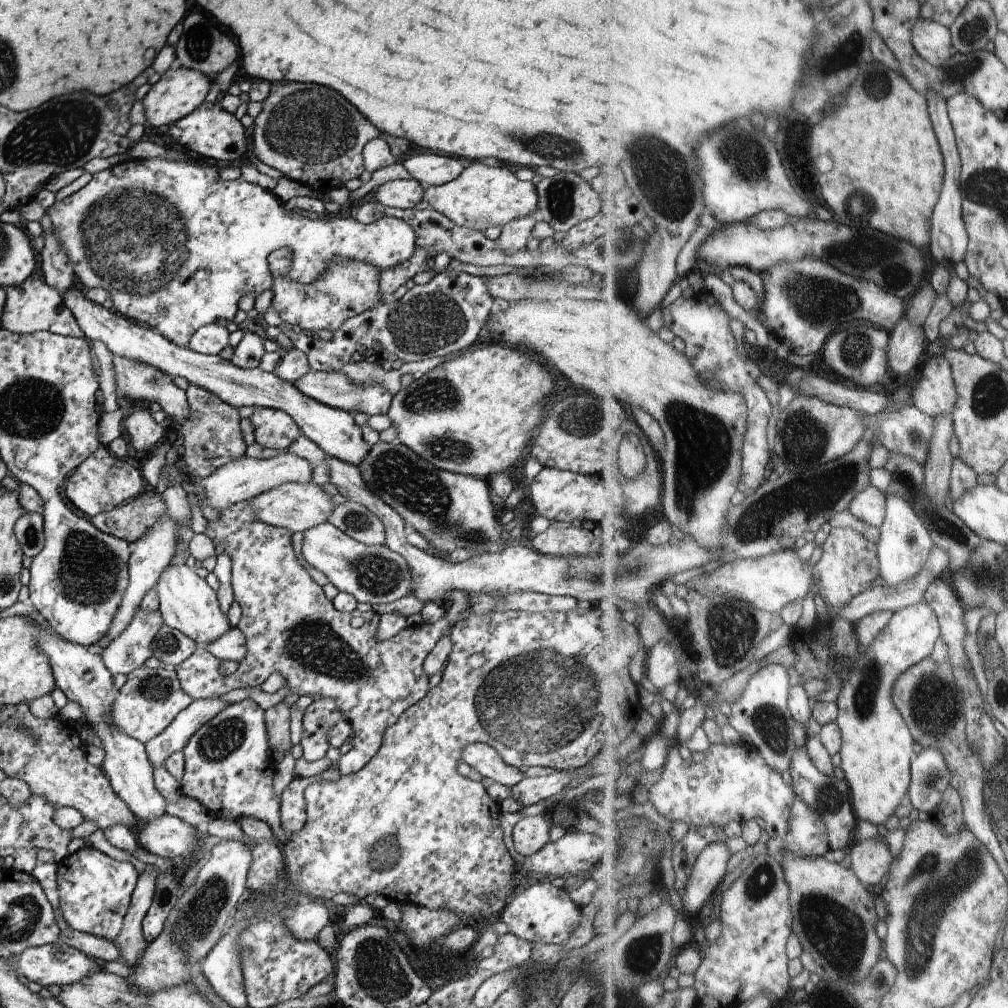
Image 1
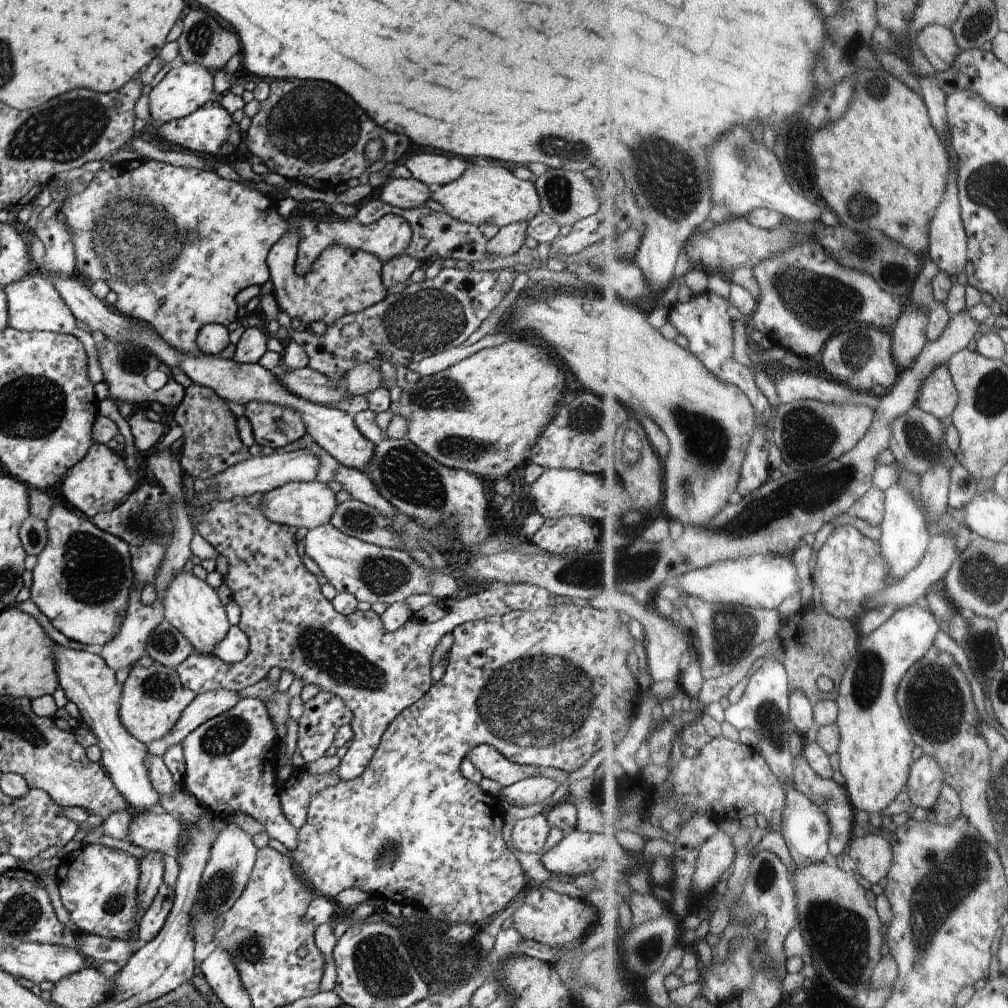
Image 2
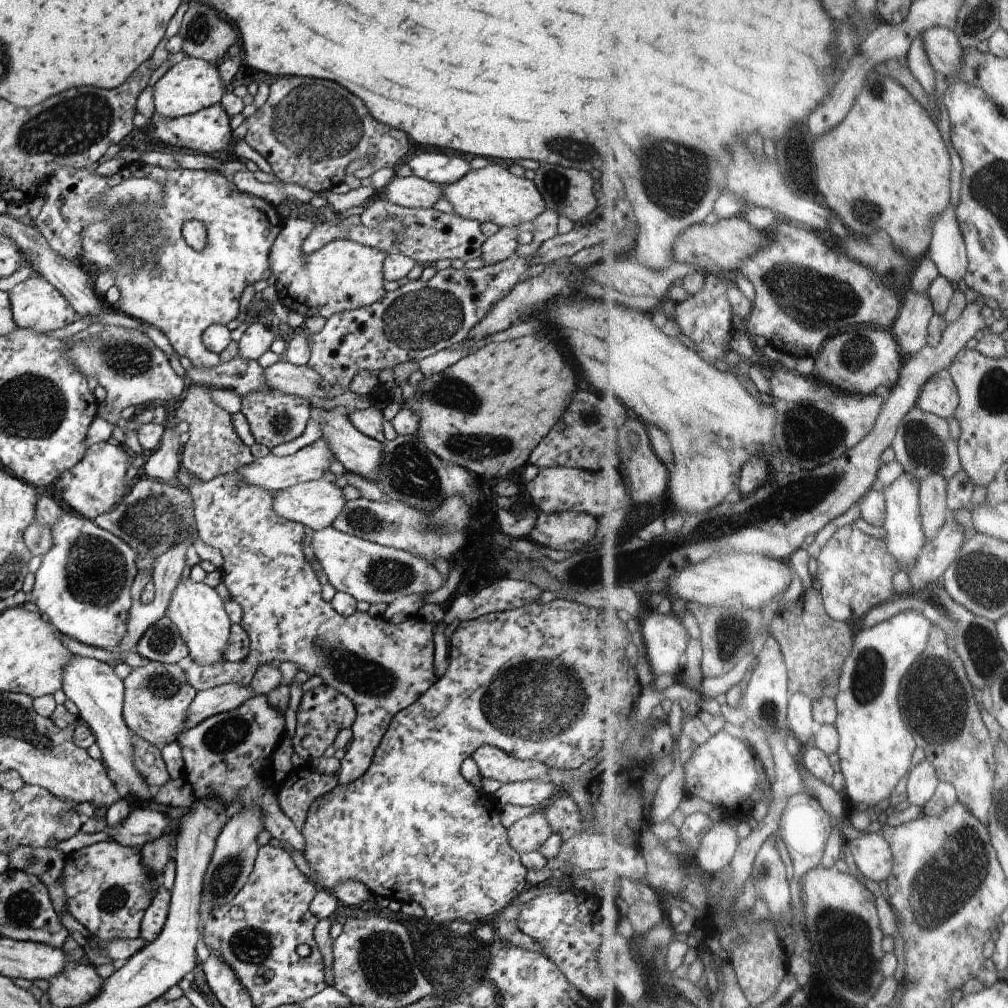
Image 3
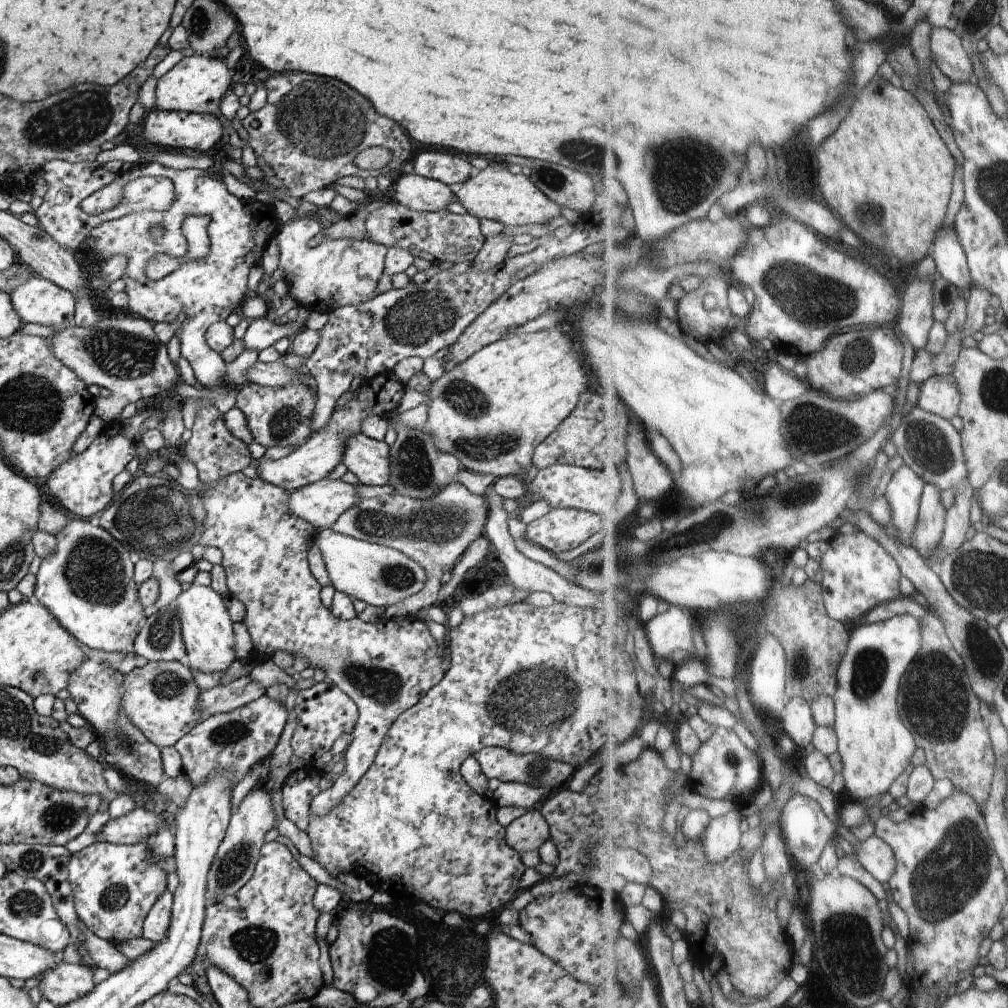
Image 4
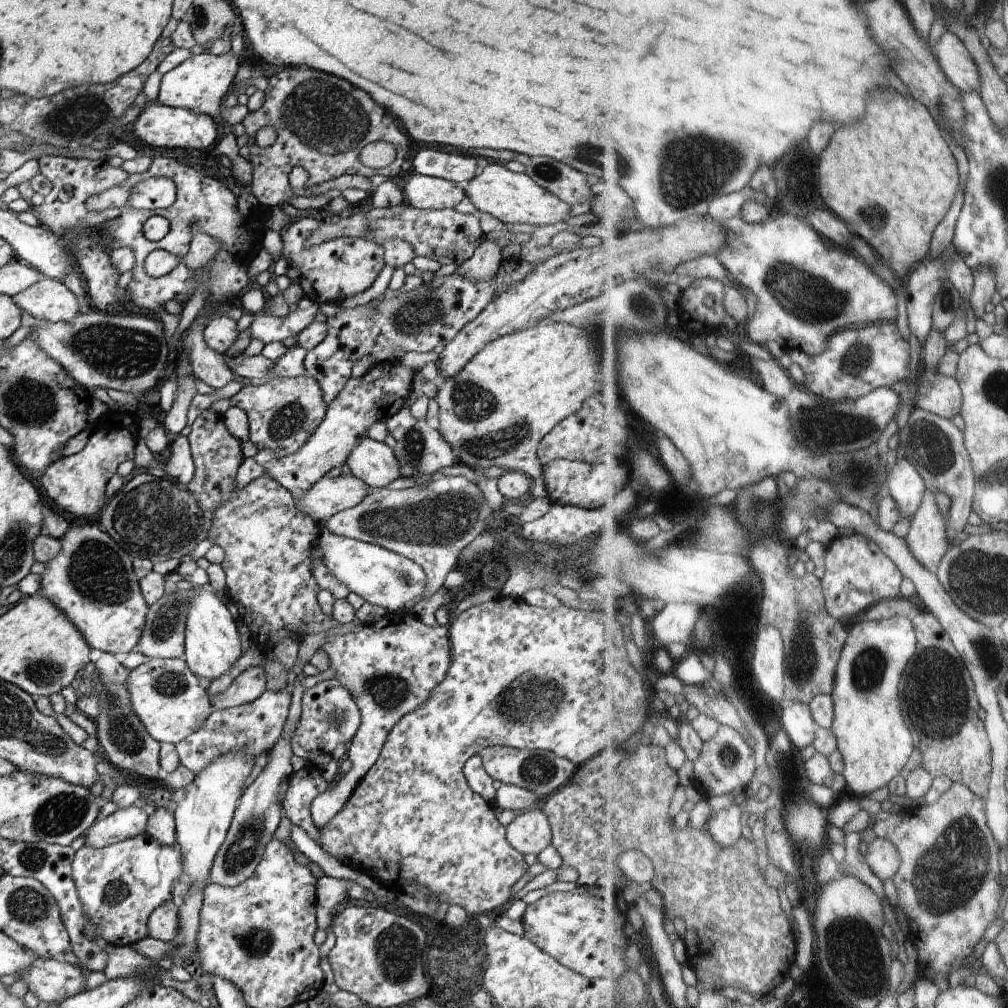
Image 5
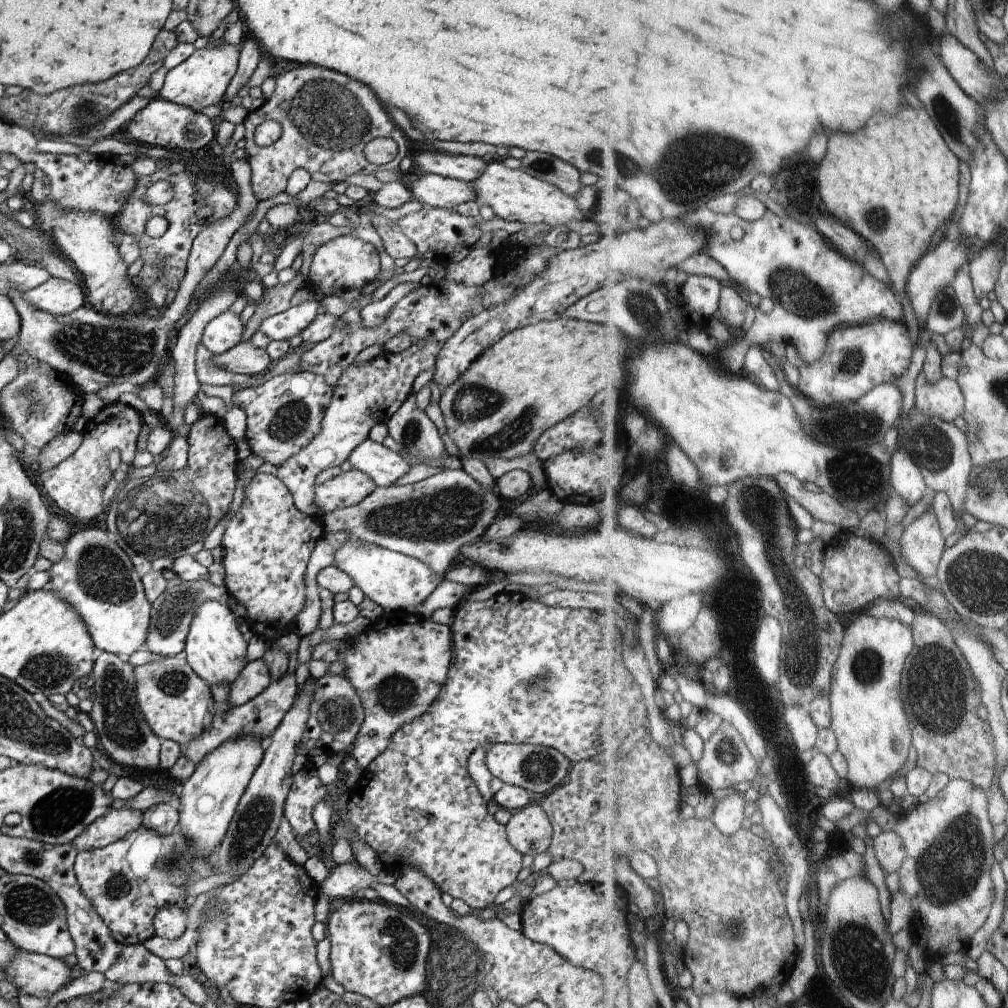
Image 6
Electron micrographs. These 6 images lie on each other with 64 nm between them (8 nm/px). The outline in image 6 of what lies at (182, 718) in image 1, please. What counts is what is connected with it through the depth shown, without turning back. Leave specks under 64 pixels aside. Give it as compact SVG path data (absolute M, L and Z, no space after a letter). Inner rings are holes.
M263 658L249 662L247 666L238 674L238 678L229 685L229 702L236 707L250 702L256 698L270 684L270 672Z

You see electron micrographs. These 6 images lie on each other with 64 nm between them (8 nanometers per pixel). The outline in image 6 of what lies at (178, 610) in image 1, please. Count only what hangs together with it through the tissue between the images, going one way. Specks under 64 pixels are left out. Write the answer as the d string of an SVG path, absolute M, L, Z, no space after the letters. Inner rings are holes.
M206 600L194 612L194 618L190 622L190 631L187 635L186 647L183 653L192 671L209 687L216 686L216 684L232 684L238 678L238 674L247 666L248 658L246 658L246 653L249 644L241 632L242 630L236 621L235 615L226 603Z

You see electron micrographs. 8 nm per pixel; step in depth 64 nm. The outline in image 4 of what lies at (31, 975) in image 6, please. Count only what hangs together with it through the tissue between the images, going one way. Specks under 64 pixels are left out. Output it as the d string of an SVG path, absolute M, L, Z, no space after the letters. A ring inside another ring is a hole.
M62 962L38 976L37 987L42 993L42 999L55 1007L64 1006L94 990L93 975L94 969L90 966Z

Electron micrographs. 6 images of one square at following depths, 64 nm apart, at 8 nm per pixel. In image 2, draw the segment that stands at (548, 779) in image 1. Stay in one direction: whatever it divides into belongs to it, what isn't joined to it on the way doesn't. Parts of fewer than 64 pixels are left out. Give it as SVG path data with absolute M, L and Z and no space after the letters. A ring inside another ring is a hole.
M528 777L514 784L503 787L501 794L497 796L501 800L506 800L510 805L527 806L530 804L540 804L545 797L552 795L557 788L556 782L552 779Z

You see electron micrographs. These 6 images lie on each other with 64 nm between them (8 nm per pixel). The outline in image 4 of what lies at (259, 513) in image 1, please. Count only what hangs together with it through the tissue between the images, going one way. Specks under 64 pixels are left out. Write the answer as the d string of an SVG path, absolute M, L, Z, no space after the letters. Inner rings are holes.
M323 480L290 490L288 510L298 518L306 520L316 533L331 528L334 522L354 506L358 498L358 485L344 480Z

